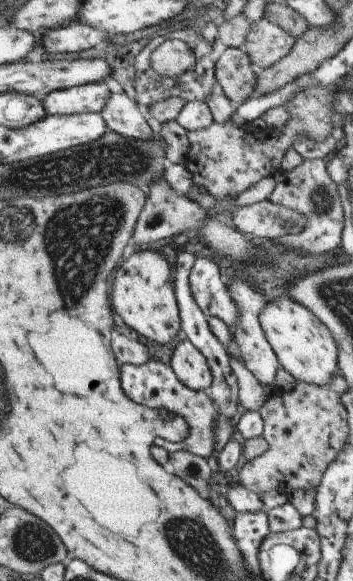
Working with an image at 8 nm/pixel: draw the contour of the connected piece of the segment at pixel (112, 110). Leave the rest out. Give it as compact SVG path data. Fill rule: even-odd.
M125 91L121 93L111 92L107 104L103 106L100 113L108 126L108 130L121 134L125 138L151 140L154 132L137 107L138 104L133 102Z

